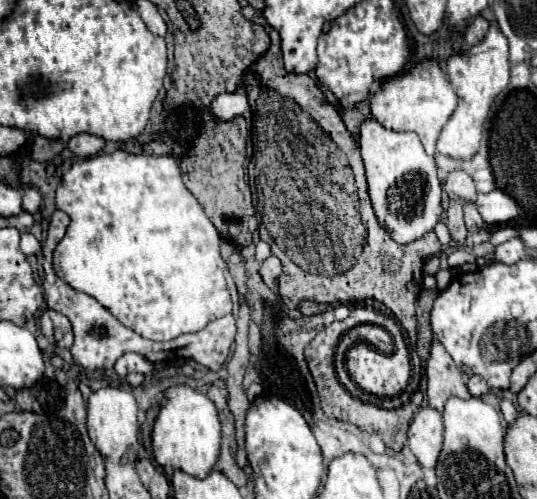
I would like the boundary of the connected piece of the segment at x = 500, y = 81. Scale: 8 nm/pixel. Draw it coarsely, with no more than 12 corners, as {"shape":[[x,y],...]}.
{"shape":[[508,39],[448,59],[458,107],[438,153],[470,159],[490,129],[490,105],[510,81]]}

